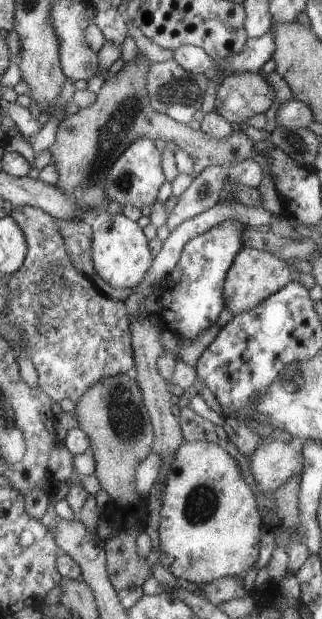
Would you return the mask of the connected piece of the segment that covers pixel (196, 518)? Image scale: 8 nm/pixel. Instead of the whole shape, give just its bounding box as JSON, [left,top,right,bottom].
[160,442,264,587]

